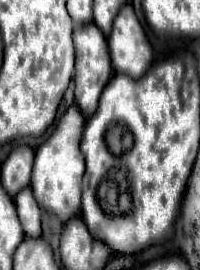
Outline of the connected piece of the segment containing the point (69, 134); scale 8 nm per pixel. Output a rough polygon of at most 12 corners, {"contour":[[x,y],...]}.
{"contour":[[72,105],[38,147],[32,193],[60,223],[80,215],[86,119]]}

